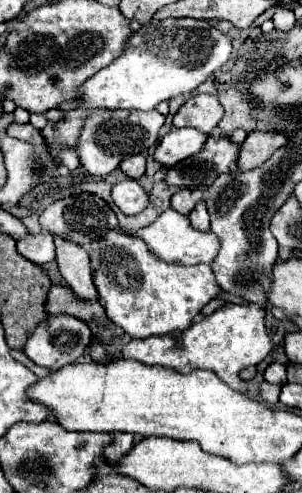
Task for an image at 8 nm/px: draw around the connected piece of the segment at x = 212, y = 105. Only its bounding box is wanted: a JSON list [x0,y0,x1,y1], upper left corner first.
[174,95,224,133]

